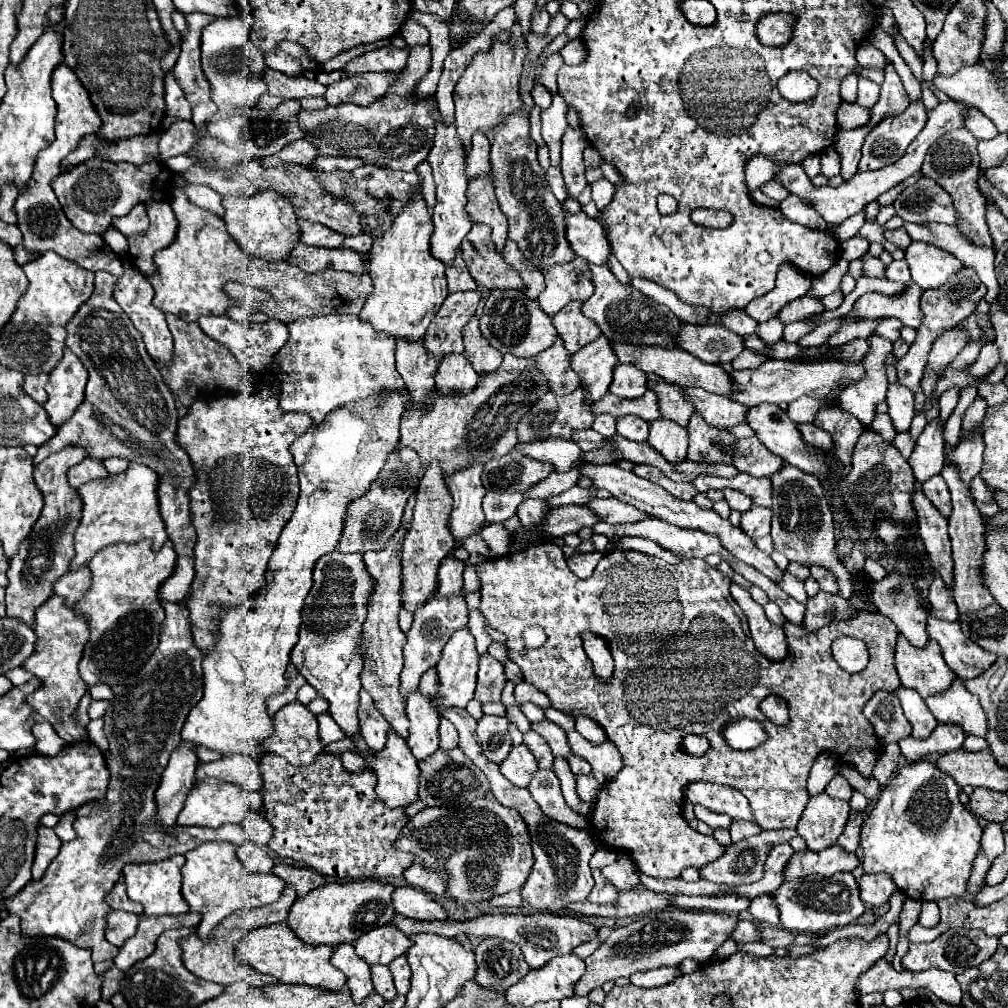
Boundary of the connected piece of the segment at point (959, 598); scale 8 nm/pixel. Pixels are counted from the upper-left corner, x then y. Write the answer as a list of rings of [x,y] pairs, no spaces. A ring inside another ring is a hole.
[[[944,462],[944,468],[940,472],[940,476],[946,480],[950,494],[952,494],[952,514],[948,518],[948,534],[952,540],[952,558],[954,558],[954,580],[952,580],[952,592],[954,592],[954,600],[958,604],[958,612],[960,618],[978,610],[988,608],[990,604],[994,604],[992,594],[982,586],[980,580],[980,556],[984,552],[984,518],[978,510],[978,506],[974,504],[974,498],[970,494],[970,486],[964,486],[964,480],[960,480],[960,472],[956,472],[956,464],[948,464]]]

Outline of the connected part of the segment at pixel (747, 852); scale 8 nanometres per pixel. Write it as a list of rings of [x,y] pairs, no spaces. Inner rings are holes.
[[[762,830],[756,836],[750,836],[746,840],[740,840],[736,844],[730,844],[730,848],[714,860],[712,864],[706,864],[700,868],[700,878],[710,882],[724,882],[724,884],[752,884],[762,878],[762,868],[766,862],[766,854],[770,846],[788,842],[794,838],[796,832],[788,830]]]

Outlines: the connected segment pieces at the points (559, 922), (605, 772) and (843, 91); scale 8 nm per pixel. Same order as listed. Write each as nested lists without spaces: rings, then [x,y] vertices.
[[[536,912],[536,914],[484,914],[474,920],[466,922],[456,922],[456,920],[436,920],[436,922],[418,922],[418,920],[408,920],[400,914],[394,916],[392,924],[400,928],[406,936],[410,934],[420,934],[420,932],[432,932],[444,938],[454,938],[456,934],[474,934],[482,938],[502,938],[510,940],[520,946],[526,962],[530,968],[540,968],[544,966],[550,958],[560,956],[560,954],[570,954],[578,944],[586,942],[592,938],[592,932],[596,926],[580,922],[574,916],[562,916],[562,914],[550,914],[550,912]]]
[[[576,730],[568,732],[568,740],[572,746],[572,752],[586,758],[586,762],[590,762],[592,774],[600,786],[604,786],[608,780],[612,780],[622,770],[624,766],[622,756],[610,740],[602,744],[592,744],[586,738],[582,738]]]
[[[851,73],[842,80],[842,86],[840,86],[840,96],[842,100],[848,103],[855,103],[857,100],[857,88],[858,88],[858,75]]]

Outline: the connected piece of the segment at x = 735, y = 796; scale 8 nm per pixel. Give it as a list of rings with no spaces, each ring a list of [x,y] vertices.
[[[728,788],[728,794],[686,794],[692,804],[702,804],[718,814],[728,814],[734,820],[754,820],[752,808],[744,794],[736,788]]]

